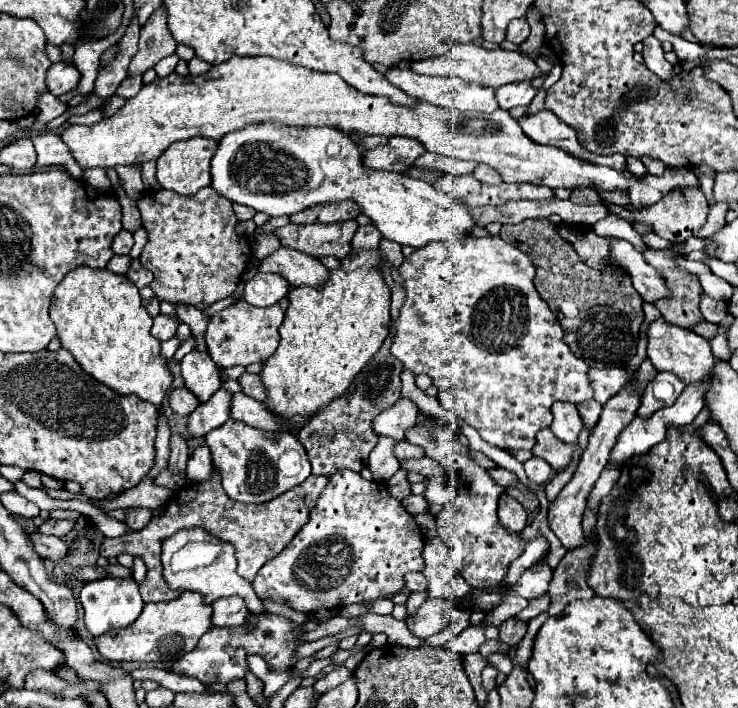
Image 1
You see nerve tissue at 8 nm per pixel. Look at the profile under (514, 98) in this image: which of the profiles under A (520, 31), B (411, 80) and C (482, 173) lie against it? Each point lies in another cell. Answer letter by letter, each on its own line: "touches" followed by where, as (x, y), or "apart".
A: apart
B: touches (496, 98)
C: apart

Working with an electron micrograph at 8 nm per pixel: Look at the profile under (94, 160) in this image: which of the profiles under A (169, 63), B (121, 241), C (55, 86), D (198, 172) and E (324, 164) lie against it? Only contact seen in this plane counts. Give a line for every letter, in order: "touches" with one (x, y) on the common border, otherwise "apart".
A: touches (165, 76)
B: apart
C: apart
D: touches (186, 139)
E: touches (291, 126)

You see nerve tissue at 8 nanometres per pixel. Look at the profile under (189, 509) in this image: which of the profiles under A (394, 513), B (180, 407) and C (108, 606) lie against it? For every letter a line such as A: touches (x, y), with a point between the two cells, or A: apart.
A: touches (296, 532)
B: apart
C: touches (141, 595)

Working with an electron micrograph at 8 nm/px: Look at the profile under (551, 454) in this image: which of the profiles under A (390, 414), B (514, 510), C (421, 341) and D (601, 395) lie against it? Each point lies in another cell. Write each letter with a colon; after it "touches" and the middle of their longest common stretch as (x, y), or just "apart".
A: apart
B: apart
C: touches (535, 435)
D: apart

